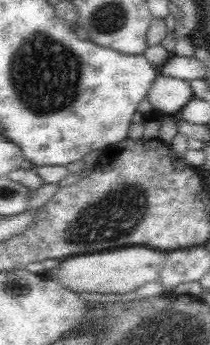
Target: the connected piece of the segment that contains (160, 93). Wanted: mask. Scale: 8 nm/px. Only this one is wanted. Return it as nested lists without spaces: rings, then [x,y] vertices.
[[[158,74],[146,94],[151,110],[173,115],[193,98],[188,81]]]

